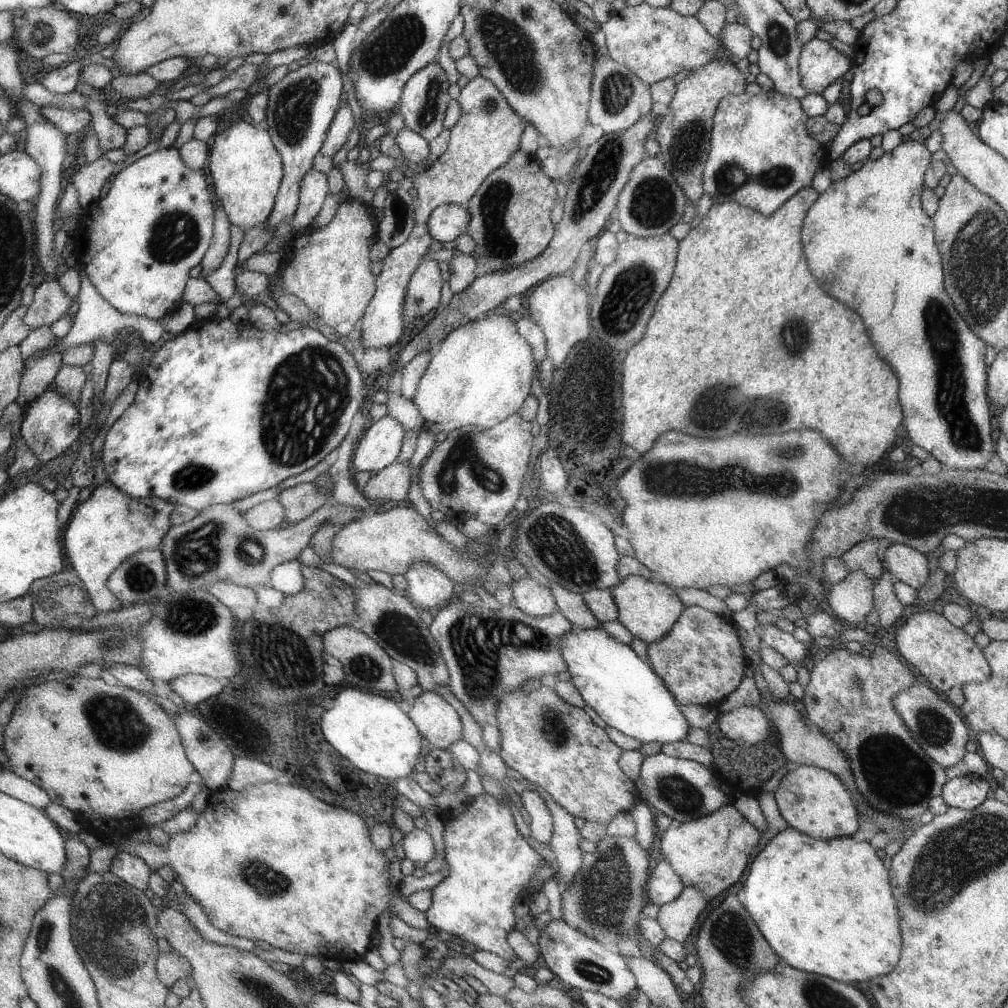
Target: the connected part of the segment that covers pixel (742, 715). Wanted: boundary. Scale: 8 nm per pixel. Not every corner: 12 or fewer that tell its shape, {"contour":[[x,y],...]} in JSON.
{"contour":[[757,707],[720,712],[720,730],[740,745],[766,740],[770,722]]}

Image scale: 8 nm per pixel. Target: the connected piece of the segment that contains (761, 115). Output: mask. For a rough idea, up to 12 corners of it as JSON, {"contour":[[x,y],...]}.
{"contour":[[723,98],[712,203],[768,217],[810,187],[822,144],[801,100]]}

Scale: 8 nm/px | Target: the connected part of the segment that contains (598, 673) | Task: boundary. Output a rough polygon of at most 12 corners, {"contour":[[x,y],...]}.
{"contour":[[604,627],[559,643],[586,705],[640,743],[691,727],[652,666]]}

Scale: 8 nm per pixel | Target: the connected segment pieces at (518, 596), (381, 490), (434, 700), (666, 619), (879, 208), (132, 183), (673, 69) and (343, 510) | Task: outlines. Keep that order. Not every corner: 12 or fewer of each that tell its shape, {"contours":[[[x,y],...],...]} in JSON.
{"contours":[[[530,576],[515,580],[514,605],[541,618],[558,611],[550,588]],[[408,461],[372,475],[362,494],[407,503],[412,484]],[[434,691],[408,704],[431,748],[463,739],[461,716]],[[631,575],[612,588],[619,622],[648,645],[676,625],[672,586]],[[906,140],[806,218],[945,468],[994,452],[984,342],[945,288]],[[172,146],[84,214],[74,254],[118,310],[182,302],[215,222]],[[647,3],[600,29],[609,58],[648,85],[722,46],[695,16]],[[331,501],[256,531],[233,504],[173,526],[166,590],[268,586],[320,528],[360,508]]]}

